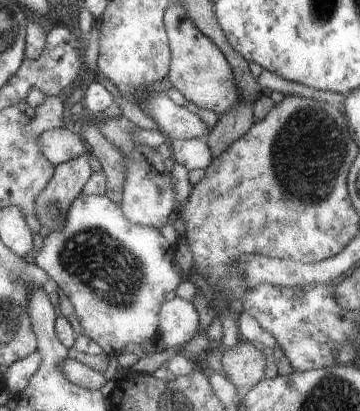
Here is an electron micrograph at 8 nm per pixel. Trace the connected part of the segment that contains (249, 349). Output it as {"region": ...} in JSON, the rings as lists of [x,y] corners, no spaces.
{"region":[[[240,340],[222,354],[221,373],[239,390],[248,390],[265,378],[265,367],[271,360],[269,352],[256,344]]]}

